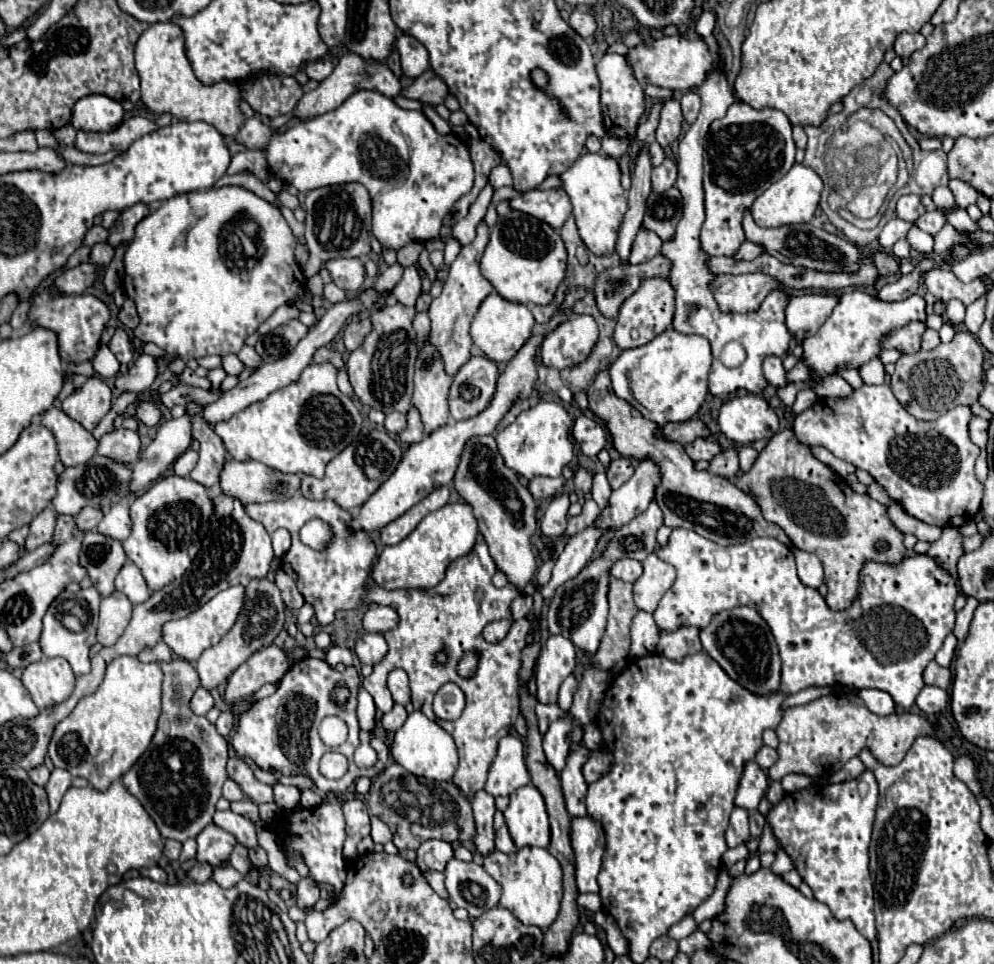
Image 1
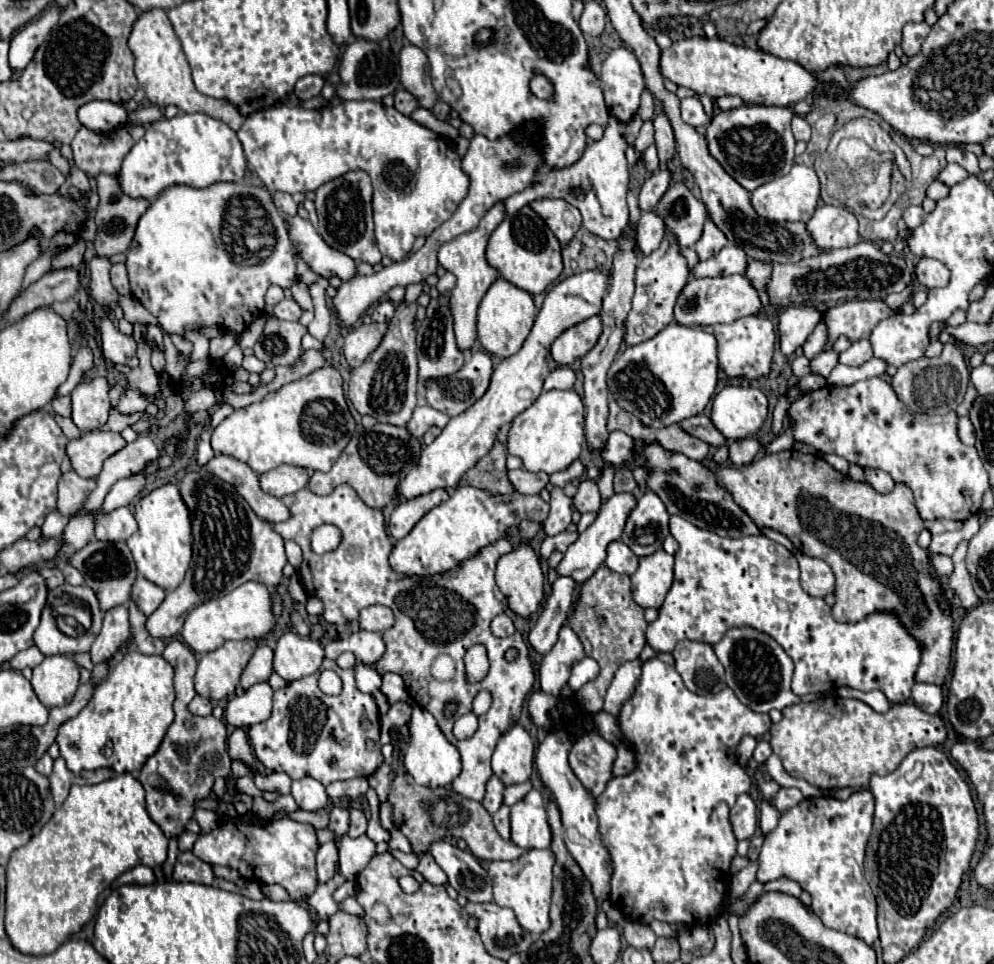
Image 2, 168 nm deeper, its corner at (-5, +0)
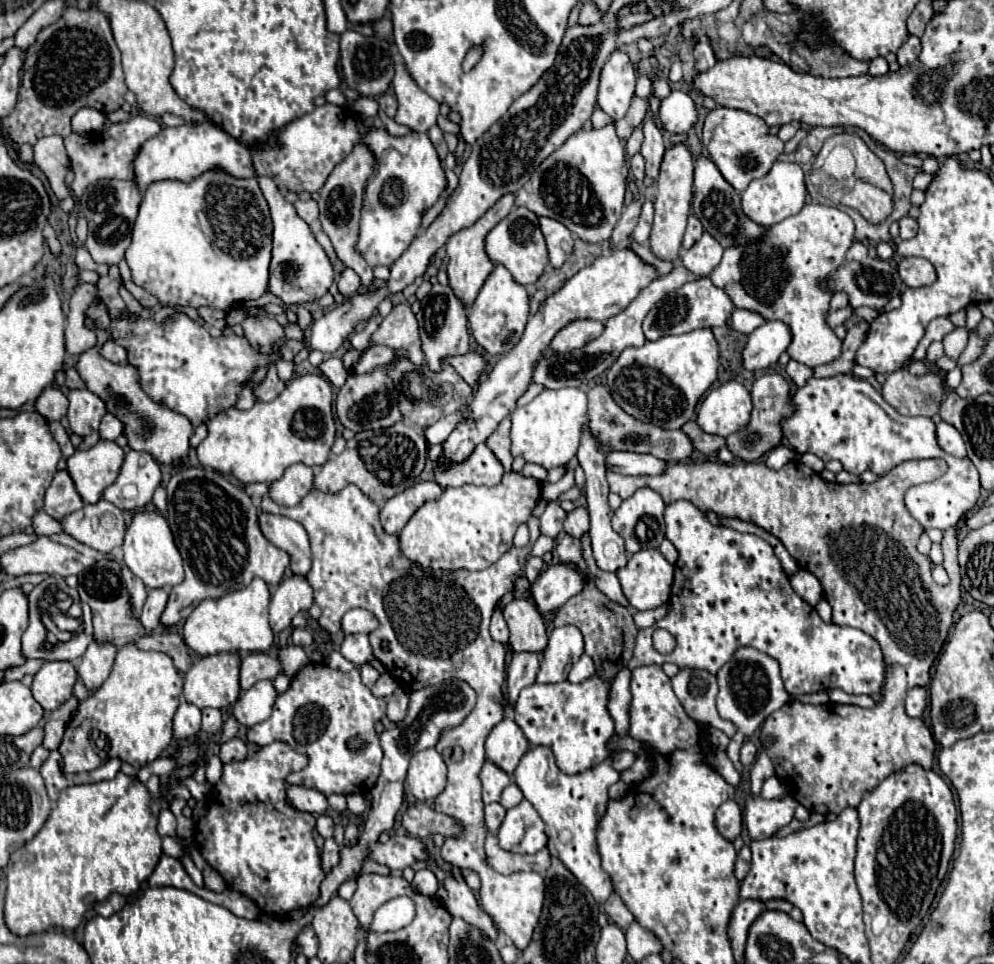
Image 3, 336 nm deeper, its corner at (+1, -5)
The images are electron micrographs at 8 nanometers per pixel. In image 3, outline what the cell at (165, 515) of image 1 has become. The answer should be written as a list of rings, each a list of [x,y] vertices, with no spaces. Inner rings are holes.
[[[138,511],[134,515],[130,527],[126,529],[122,551],[124,551],[126,567],[136,577],[140,577],[148,589],[154,589],[154,587],[168,589],[168,587],[182,583],[182,579],[184,579],[182,557],[178,553],[178,547],[174,543],[166,517],[162,517],[158,511]]]

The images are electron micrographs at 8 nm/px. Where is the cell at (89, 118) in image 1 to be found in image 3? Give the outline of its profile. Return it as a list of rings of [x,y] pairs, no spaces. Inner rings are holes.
[[[80,109],[74,117],[72,117],[72,131],[86,135],[86,133],[94,133],[100,131],[104,127],[104,115],[96,109]]]

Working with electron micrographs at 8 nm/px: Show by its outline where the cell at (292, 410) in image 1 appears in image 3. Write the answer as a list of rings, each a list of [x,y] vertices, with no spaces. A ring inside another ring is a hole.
[[[322,375],[292,379],[270,403],[256,403],[248,411],[226,409],[208,423],[208,437],[196,447],[198,461],[222,475],[248,483],[274,483],[294,463],[324,465],[334,443],[332,389]]]

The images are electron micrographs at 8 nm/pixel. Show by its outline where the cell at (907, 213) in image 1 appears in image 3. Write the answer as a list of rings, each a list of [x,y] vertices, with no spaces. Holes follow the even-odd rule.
[[[902,217],[900,219],[900,237],[902,239],[912,239],[914,235],[918,233],[918,223],[916,223],[916,219],[912,219],[912,217]]]

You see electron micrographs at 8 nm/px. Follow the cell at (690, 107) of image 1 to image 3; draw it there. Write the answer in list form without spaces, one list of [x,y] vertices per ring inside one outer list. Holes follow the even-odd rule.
[[[672,91],[666,99],[662,99],[656,117],[668,133],[686,133],[698,121],[692,97],[682,91]]]

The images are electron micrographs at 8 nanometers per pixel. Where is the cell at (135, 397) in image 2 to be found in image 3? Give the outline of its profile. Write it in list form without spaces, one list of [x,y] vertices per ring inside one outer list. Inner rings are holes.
[[[106,413],[106,415],[102,417],[102,423],[100,423],[100,427],[98,427],[98,433],[100,433],[100,439],[104,439],[104,441],[114,441],[114,439],[122,433],[122,429],[124,429],[124,425],[122,425],[114,415]]]

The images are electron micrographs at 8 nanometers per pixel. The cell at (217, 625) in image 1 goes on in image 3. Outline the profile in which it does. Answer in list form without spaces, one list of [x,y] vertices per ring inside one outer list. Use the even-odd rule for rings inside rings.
[[[254,579],[248,587],[232,591],[220,599],[204,599],[184,623],[184,641],[198,655],[232,653],[264,653],[274,643],[274,633],[268,625],[270,591],[262,579]]]

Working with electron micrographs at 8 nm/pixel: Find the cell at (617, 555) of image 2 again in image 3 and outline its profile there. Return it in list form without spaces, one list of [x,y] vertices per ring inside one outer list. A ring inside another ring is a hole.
[[[584,429],[584,433],[582,433],[582,441],[580,441],[580,447],[578,447],[578,461],[580,461],[580,467],[586,473],[584,489],[586,489],[586,509],[588,509],[588,515],[590,515],[590,531],[588,531],[588,535],[590,535],[590,543],[592,543],[594,561],[596,561],[596,565],[602,571],[616,573],[620,567],[624,567],[628,563],[628,553],[624,549],[624,539],[612,529],[612,523],[610,523],[612,511],[608,507],[606,461],[604,461],[604,453],[598,447],[596,437],[588,429]]]

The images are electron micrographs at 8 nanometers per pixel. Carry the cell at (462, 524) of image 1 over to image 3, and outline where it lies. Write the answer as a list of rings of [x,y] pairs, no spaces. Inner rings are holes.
[[[518,471],[504,473],[502,481],[494,487],[448,487],[438,499],[424,503],[410,517],[398,535],[402,553],[414,563],[430,569],[486,569],[512,547],[516,527],[530,519],[536,499],[540,499],[540,483],[534,477],[520,475]]]

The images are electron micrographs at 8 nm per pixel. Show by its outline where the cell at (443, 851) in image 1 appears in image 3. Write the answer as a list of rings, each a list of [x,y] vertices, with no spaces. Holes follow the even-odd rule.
[[[424,869],[424,871],[416,871],[412,887],[414,887],[414,891],[418,891],[422,895],[434,897],[436,891],[438,891],[438,881],[436,881],[436,877],[428,869]]]

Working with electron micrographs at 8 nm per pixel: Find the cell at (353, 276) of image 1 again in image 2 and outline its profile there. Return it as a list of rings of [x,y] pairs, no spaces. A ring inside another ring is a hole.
[[[290,216],[288,224],[292,244],[300,248],[302,258],[316,274],[324,278],[338,276],[342,282],[348,282],[356,276],[356,262],[344,252],[330,248],[308,220],[302,220],[300,216]]]

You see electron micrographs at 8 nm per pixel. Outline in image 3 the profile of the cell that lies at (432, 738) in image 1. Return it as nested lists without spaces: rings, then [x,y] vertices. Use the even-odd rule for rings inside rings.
[[[436,749],[420,751],[412,757],[408,769],[408,787],[418,801],[440,795],[446,787],[446,763]]]

